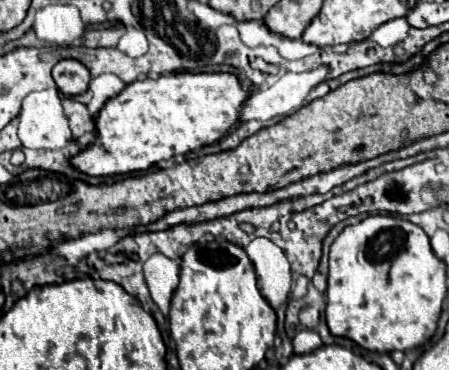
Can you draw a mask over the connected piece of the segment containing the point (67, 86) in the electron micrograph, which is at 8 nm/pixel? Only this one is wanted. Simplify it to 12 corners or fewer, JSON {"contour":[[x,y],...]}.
{"contour":[[60,60],[52,68],[58,90],[84,94],[88,68],[78,60]]}

